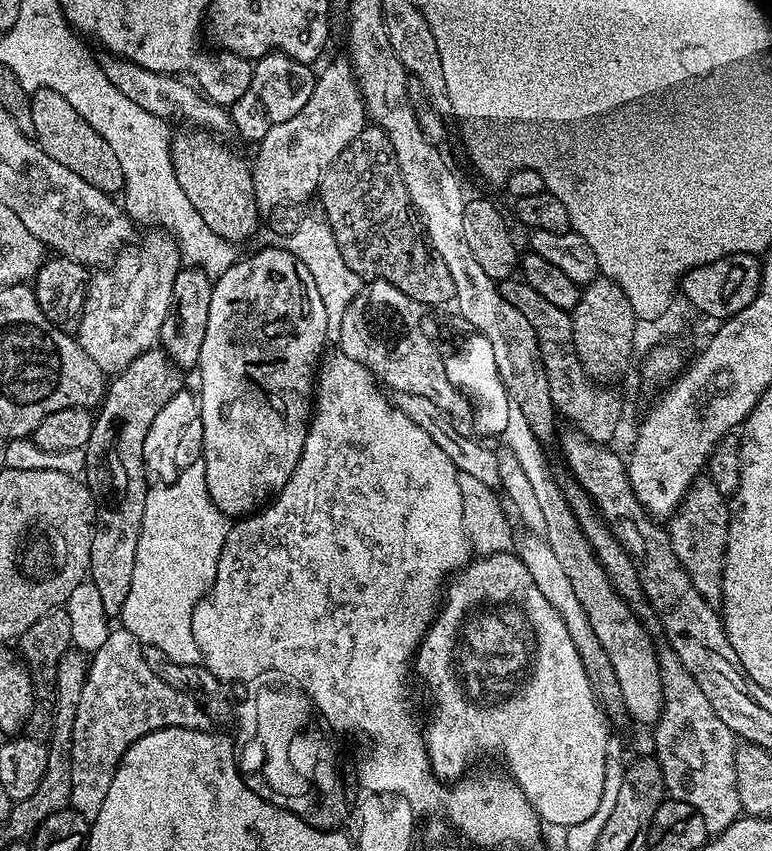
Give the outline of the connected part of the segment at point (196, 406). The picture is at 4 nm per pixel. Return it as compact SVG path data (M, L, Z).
M181 390L158 412L154 425L146 434L144 465L149 483L154 486L173 484L180 479L180 473L197 463L202 456L204 431L202 430L201 408L195 393Z

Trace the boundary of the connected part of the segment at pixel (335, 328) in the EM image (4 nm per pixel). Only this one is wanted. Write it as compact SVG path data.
M280 212L273 215L275 222L271 224L270 230L274 234L282 236L284 250L298 258L310 271L315 285L318 286L318 294L322 297L322 304L326 307L326 342L338 344L341 340L344 313L346 313L348 306L362 291L364 283L345 264L338 249L338 244L336 244L336 238L334 238L334 234L326 221L320 218L319 220L304 218L300 221L290 221L282 215L284 214Z

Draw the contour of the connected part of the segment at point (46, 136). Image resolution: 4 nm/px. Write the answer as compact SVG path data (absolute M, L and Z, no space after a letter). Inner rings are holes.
M40 88L31 93L32 117L34 118L35 141L40 151L50 154L54 162L66 166L78 178L82 178L90 186L100 192L109 194L125 191L122 166L118 162L118 154L114 154L112 147L62 98L60 94L49 88Z

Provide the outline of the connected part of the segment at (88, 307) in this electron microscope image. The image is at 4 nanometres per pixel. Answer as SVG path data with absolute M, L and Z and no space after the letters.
M148 236L140 244L137 252L124 250L117 255L111 265L112 276L91 277L88 285L88 300L80 314L78 342L100 369L106 374L122 371L128 364L148 351L159 341L162 326L173 311L173 290L175 278L182 269L182 257L175 239L163 240L160 236Z

